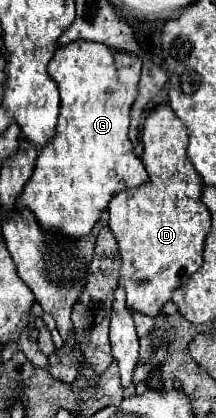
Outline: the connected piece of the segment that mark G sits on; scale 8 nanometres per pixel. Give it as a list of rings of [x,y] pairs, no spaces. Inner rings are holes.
[[[80,40],[56,48],[54,58],[48,64],[48,72],[60,88],[60,116],[56,134],[40,150],[34,174],[16,200],[16,208],[30,208],[42,228],[60,230],[64,234],[70,234],[70,238],[80,238],[92,230],[92,226],[100,218],[100,212],[108,208],[108,202],[114,194],[126,188],[140,186],[148,180],[142,160],[134,156],[132,142],[128,140],[130,106],[136,98],[140,68],[142,60],[138,56],[114,50],[98,42]]]

